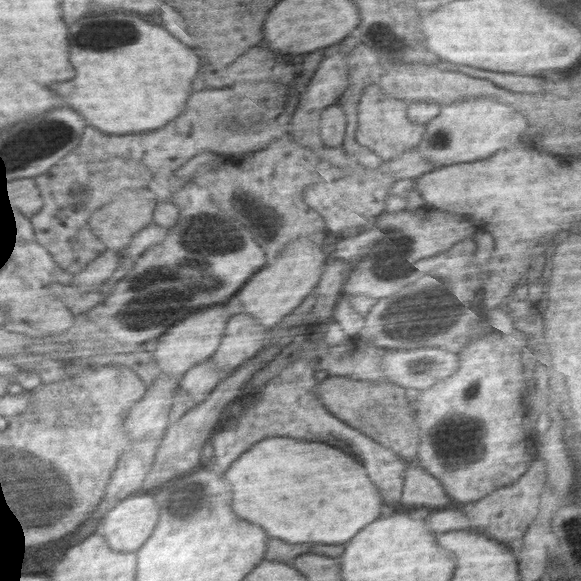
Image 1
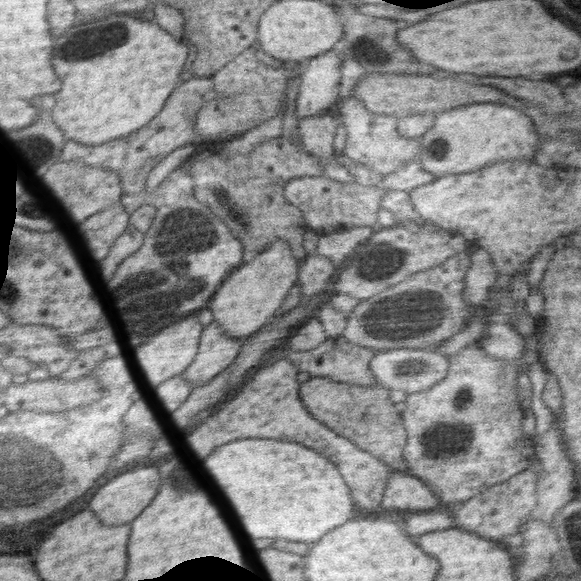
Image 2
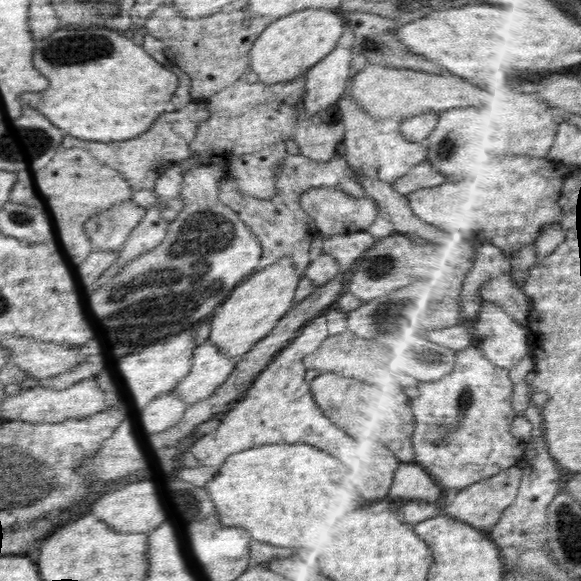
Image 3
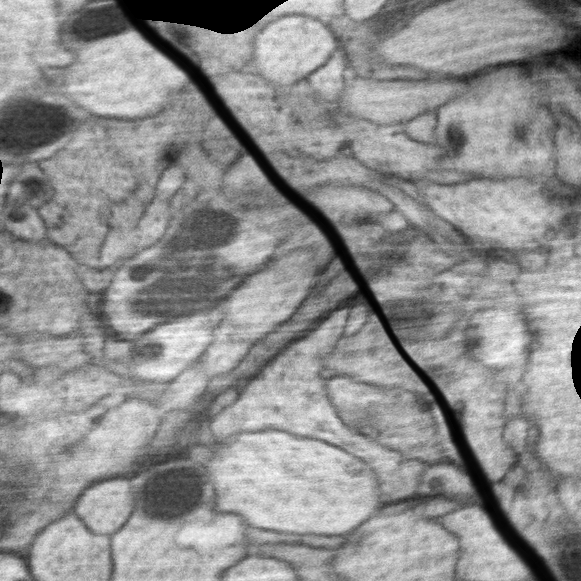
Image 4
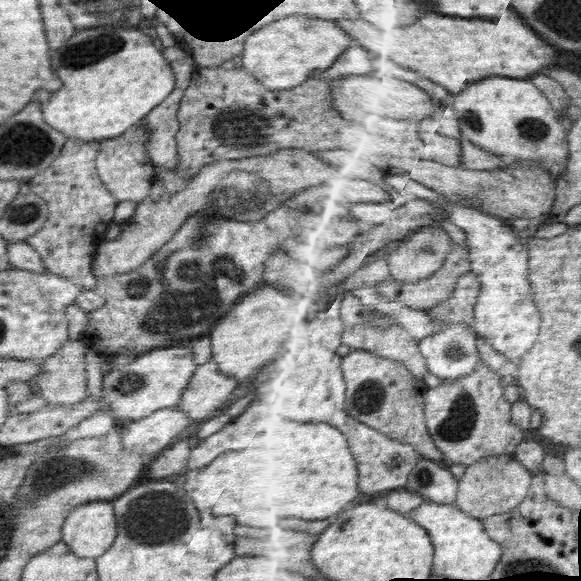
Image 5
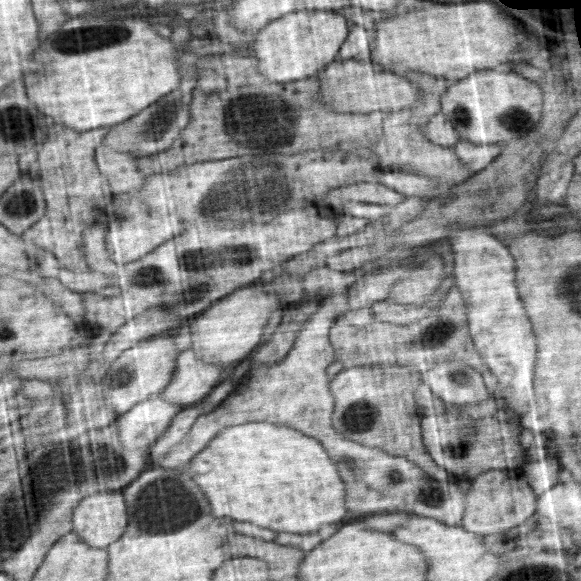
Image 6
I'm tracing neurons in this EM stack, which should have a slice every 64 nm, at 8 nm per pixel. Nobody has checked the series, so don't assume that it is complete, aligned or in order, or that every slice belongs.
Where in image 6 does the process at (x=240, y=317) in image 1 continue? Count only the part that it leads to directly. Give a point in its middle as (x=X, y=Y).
(x=193, y=380)

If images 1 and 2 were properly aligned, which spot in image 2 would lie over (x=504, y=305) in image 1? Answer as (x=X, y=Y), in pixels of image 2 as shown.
(x=507, y=322)

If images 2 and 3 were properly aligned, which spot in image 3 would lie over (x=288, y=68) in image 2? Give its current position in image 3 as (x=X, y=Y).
(x=288, y=83)

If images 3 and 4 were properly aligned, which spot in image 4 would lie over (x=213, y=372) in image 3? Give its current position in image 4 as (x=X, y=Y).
(x=237, y=343)

